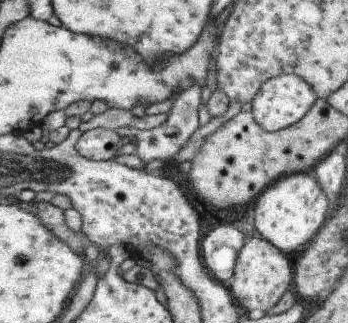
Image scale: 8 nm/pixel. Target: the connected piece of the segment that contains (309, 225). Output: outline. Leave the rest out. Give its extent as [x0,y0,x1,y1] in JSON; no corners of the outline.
[252,172,330,254]

